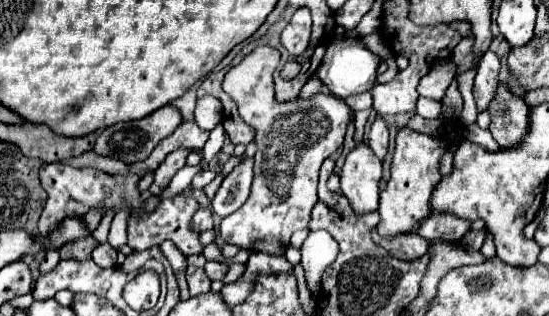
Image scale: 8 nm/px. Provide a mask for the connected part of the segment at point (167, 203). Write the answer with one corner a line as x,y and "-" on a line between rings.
175,195
171,199
161,199
157,209
149,215
143,215
143,211
129,211
129,217
127,217
129,247
135,249
135,251
143,251
143,249
149,249
153,245
163,243
165,239
171,239
183,255
201,253
203,245
199,243
199,235
193,233
191,227
189,227
189,221
191,221
191,217
197,209
199,209
199,203
193,199
193,195

